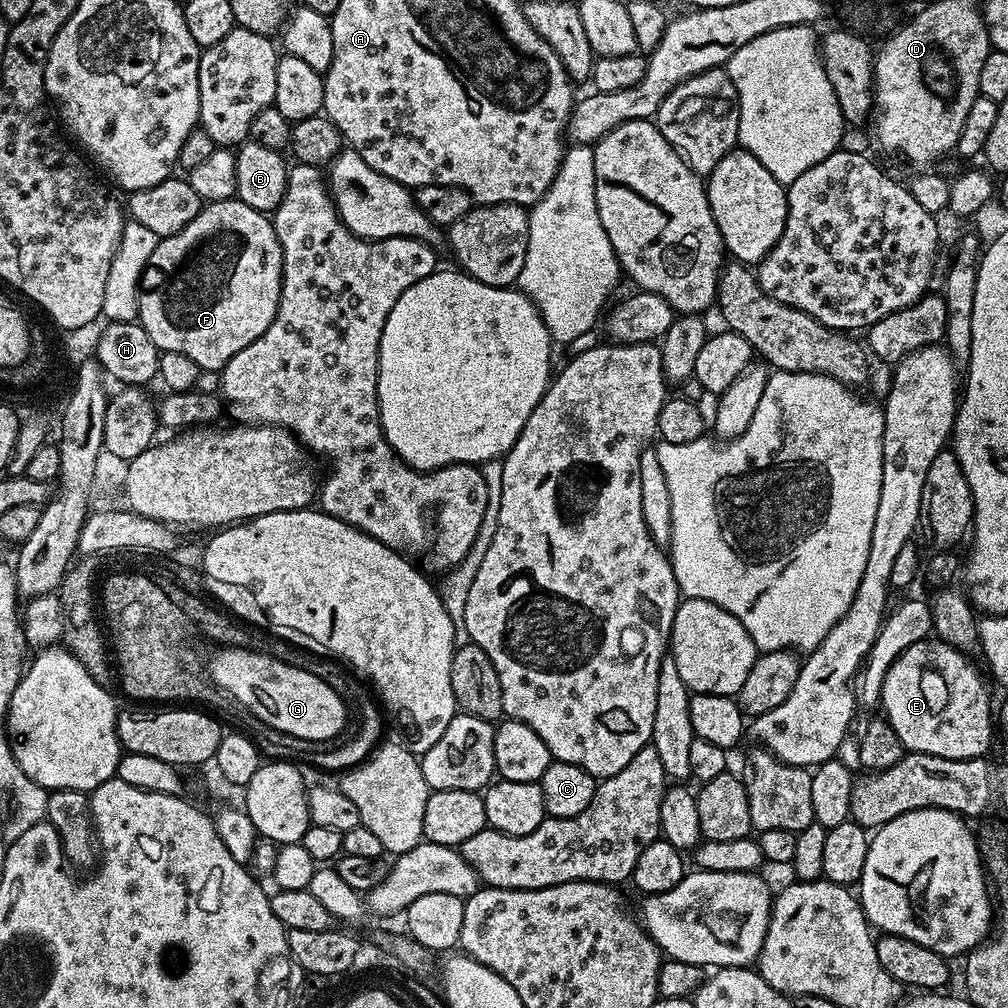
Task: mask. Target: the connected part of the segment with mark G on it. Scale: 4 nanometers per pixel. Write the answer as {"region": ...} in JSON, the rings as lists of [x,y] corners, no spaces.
{"region":[[[217,647],[212,661],[206,664],[206,672],[221,693],[229,692],[246,711],[253,721],[265,723],[282,734],[292,735],[299,740],[329,740],[341,732],[348,722],[348,711],[339,694],[321,678],[298,666],[288,665],[278,658],[256,653],[254,650],[236,647]]]}

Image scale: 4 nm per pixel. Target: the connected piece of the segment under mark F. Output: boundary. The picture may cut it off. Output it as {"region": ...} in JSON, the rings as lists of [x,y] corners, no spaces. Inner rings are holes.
{"region":[[[238,199],[214,200],[205,203],[200,213],[190,222],[190,226],[182,226],[178,234],[157,239],[154,254],[150,254],[150,262],[144,268],[144,273],[138,285],[138,323],[146,330],[154,346],[160,352],[173,352],[174,354],[186,354],[205,372],[220,372],[238,350],[246,350],[250,342],[254,342],[274,322],[274,314],[278,314],[278,302],[282,294],[282,246],[278,242],[278,234],[274,230],[271,219],[265,213],[254,210],[254,206],[246,206],[246,202]]]}

